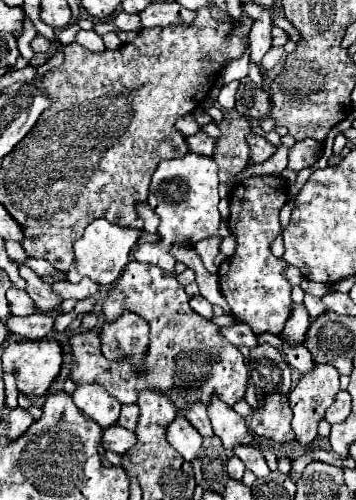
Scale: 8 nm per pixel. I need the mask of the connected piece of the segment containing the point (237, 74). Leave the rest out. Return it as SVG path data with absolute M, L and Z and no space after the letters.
M247 49L245 55L242 55L239 59L232 59L231 61L225 62L221 72L224 83L227 84L234 80L241 80L243 77L247 76L249 61L250 55L249 49Z

